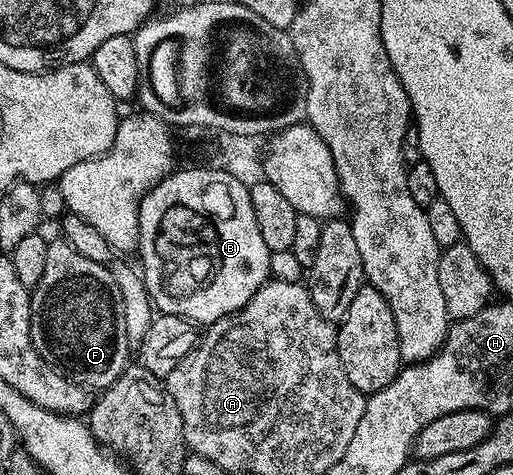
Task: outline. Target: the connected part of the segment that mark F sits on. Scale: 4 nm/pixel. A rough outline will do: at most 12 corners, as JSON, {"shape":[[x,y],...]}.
{"shape":[[52,239],[30,289],[33,346],[108,388],[129,366],[106,264]]}

